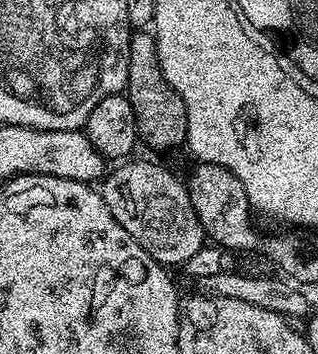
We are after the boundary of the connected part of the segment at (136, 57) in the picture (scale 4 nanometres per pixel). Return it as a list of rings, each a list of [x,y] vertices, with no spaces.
[[[132,30],[125,94],[133,105],[133,117],[137,117],[137,133],[144,144],[147,142],[155,151],[171,151],[174,147],[182,148],[186,144],[185,101],[181,101],[173,85],[165,81],[165,73],[161,73],[161,61],[157,53],[155,37],[150,30]]]

